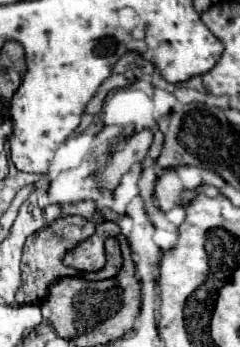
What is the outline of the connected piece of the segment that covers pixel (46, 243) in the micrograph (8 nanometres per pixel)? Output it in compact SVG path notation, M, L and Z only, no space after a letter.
M67 216L67 218L59 218L55 220L51 226L37 230L33 236L27 238L25 246L23 246L23 260L21 260L21 272L23 272L23 284L17 292L17 304L41 304L45 302L47 294L49 294L49 286L65 276L79 276L85 280L103 280L107 278L105 274L85 274L85 272L77 272L75 268L67 268L63 266L61 258L65 256L67 250L71 250L77 242L85 240L87 236L91 236L95 232L95 224L81 218L81 216Z

